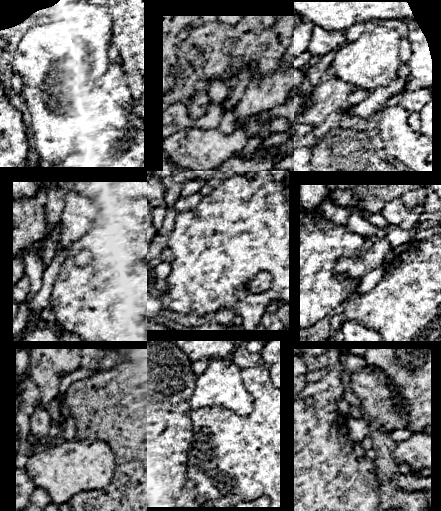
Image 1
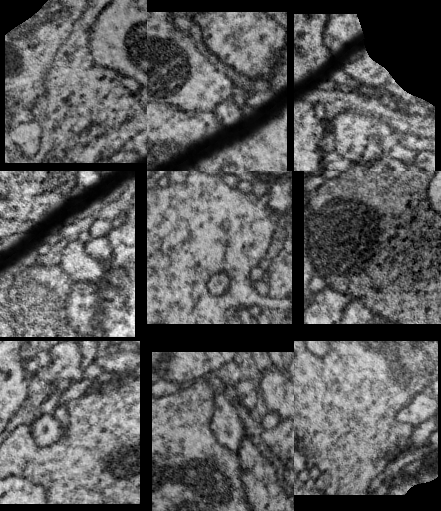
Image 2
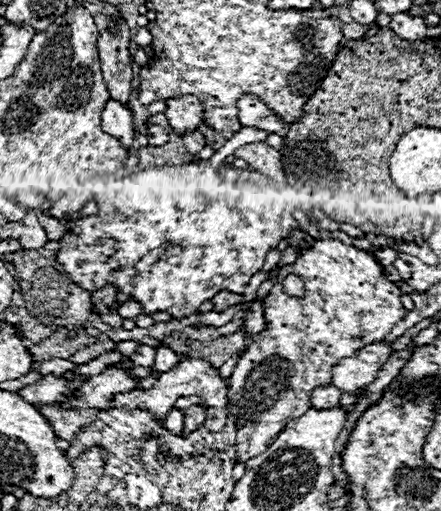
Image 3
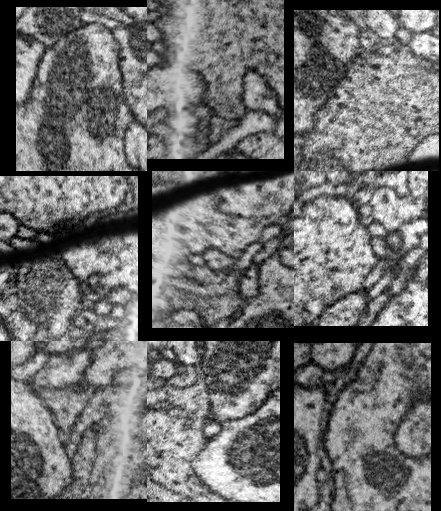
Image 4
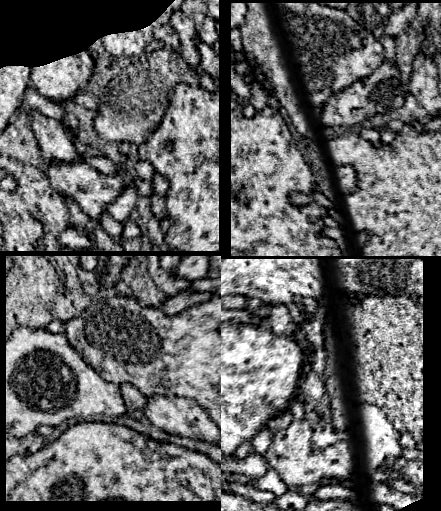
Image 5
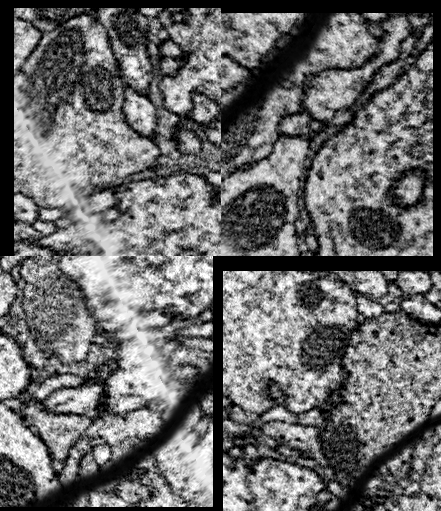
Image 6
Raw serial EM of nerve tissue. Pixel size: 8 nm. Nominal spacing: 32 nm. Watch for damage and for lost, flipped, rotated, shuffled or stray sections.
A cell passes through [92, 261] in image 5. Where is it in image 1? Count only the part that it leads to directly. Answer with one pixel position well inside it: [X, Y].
[198, 104]

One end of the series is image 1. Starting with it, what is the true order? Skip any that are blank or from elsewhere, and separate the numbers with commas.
1, 2, 3, 4, 5, 6

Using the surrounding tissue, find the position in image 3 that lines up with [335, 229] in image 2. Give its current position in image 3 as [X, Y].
[307, 178]

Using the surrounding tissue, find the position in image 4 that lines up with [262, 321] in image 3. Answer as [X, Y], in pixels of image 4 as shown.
[257, 286]

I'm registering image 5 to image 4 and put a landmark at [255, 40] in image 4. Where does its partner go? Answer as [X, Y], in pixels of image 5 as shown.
[405, 226]

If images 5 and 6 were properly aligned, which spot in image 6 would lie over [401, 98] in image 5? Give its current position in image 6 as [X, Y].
[140, 17]

